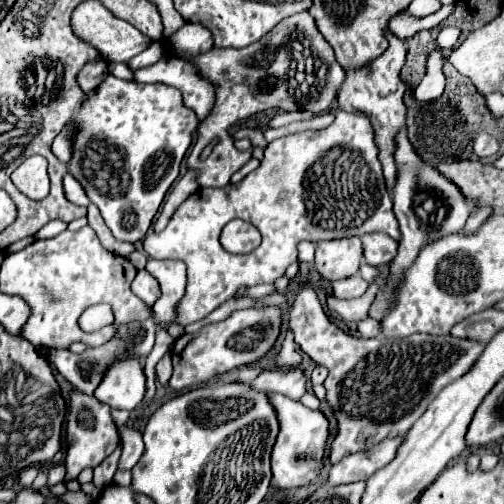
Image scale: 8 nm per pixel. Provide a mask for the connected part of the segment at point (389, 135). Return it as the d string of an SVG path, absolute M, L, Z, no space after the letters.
M391 30L385 32L385 38L389 40L389 48L375 60L371 60L365 66L357 66L357 68L345 68L345 80L337 92L337 104L341 110L345 112L361 112L371 120L371 126L375 130L375 144L379 148L379 162L383 166L383 174L387 180L387 188L391 192L393 184L395 184L395 160L393 160L393 152L395 152L395 136L397 132L405 126L405 104L403 104L403 92L405 92L405 84L399 78L399 70L405 64L405 54L407 54L407 46L403 40L395 38L391 34Z

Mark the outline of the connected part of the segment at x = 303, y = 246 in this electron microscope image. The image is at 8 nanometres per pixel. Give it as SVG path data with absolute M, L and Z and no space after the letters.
M301 241L298 246L298 260L302 262L310 262L314 259L315 243L310 241Z

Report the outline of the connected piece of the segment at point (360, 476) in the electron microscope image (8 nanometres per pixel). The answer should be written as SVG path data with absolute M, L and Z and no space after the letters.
M405 436L387 438L369 450L361 450L361 452L345 456L341 462L333 464L333 468L329 472L329 484L339 486L339 484L367 480L373 472L387 466L397 456L397 450L403 444L403 440L405 440Z

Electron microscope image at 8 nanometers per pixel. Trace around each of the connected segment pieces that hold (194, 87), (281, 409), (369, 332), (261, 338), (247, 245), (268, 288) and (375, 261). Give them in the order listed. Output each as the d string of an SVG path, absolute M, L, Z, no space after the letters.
M165 56L151 66L133 70L133 80L153 80L175 86L183 94L185 108L193 110L199 120L205 120L213 112L215 86L199 74L195 64Z
M271 394L271 402L277 410L277 418L281 424L271 456L273 470L271 488L275 490L301 488L313 482L323 470L323 458L327 456L327 440L329 440L329 420L323 416L323 412L309 410L301 402L295 402L281 394Z
M367 316L367 318L361 320L361 322L357 322L357 328L359 328L359 332L361 332L365 338L379 336L379 322L373 320L371 316Z
M275 306L267 308L247 308L247 310L237 310L229 318L207 324L195 334L183 335L187 338L179 338L175 342L175 350L172 355L173 373L169 386L173 390L183 390L191 388L203 382L209 382L211 378L225 374L233 368L257 362L263 358L271 346L275 344L279 336L279 326L281 326L281 310Z
M231 220L221 232L221 246L231 254L247 254L261 242L259 230L243 220Z
M259 284L259 286L253 286L253 288L247 290L247 294L253 296L253 298L263 298L263 296L269 296L269 294L275 294L275 292L277 292L277 288L273 284Z
M365 234L363 238L363 256L367 264L381 266L389 264L397 254L397 242L387 234Z

